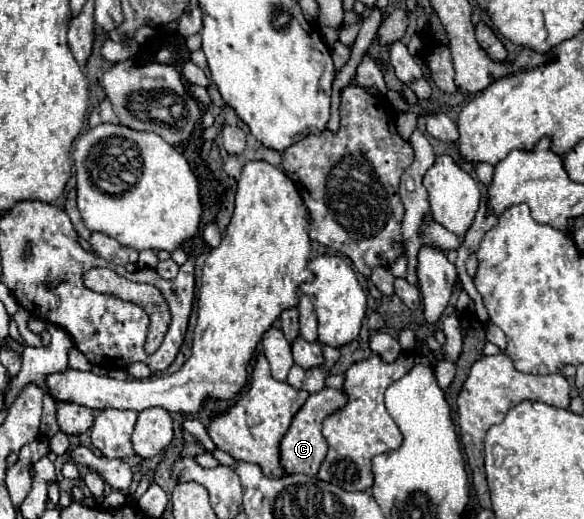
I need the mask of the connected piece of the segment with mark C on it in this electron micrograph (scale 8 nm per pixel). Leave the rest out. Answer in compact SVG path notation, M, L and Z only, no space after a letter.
M326 387L308 397L304 407L294 415L292 425L280 443L280 461L282 461L282 467L286 469L286 473L304 473L304 475L318 473L320 463L324 461L326 451L328 451L326 439L322 437L322 421L328 415L332 415L334 411L342 409L346 403L348 403L348 397L346 397L344 389L332 389L332 387Z

